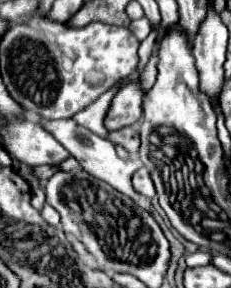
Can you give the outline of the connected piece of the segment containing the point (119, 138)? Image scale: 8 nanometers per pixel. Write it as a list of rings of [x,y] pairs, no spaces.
[[[123,127],[119,131],[109,133],[109,141],[123,145],[125,149],[131,151],[131,155],[135,155],[139,149],[139,131],[135,127]]]

